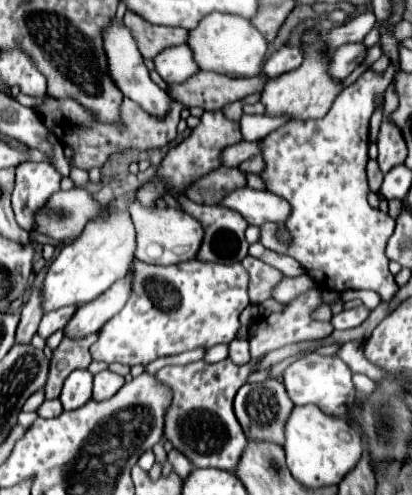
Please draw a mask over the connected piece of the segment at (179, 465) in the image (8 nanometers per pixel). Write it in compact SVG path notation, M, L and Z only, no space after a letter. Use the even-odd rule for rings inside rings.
M171 449L167 457L169 457L171 465L173 465L173 471L179 473L181 479L187 479L189 473L195 469L195 467L191 465L191 461L187 461L187 457L183 457L183 453L179 453L177 449Z

